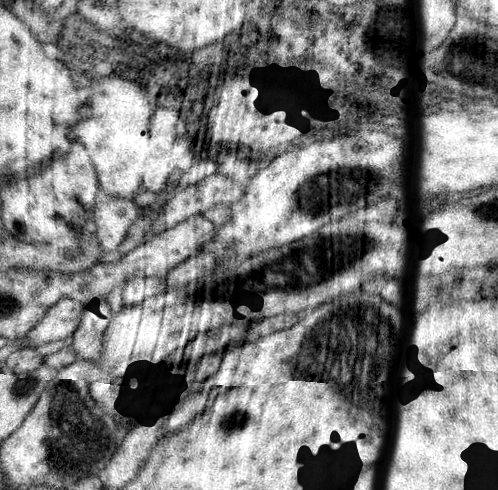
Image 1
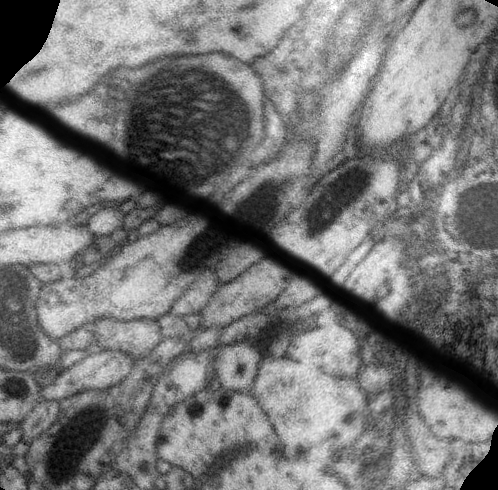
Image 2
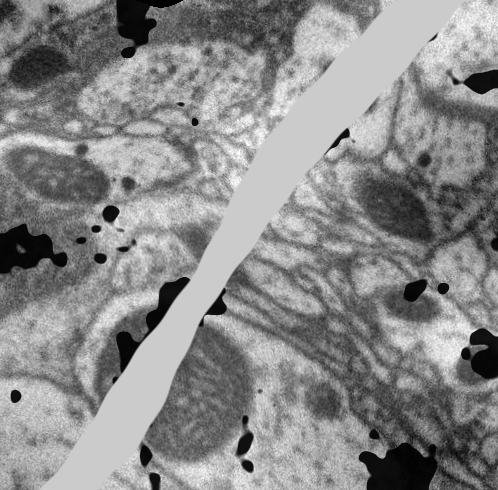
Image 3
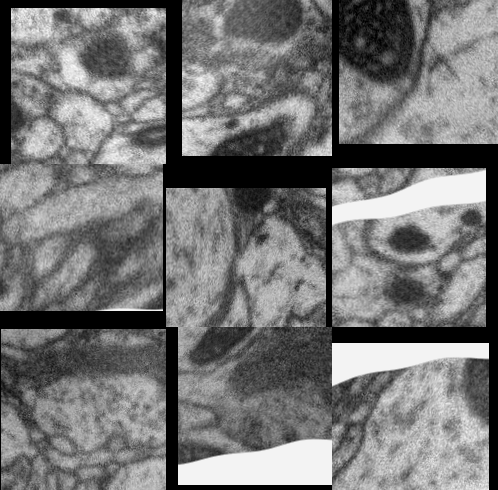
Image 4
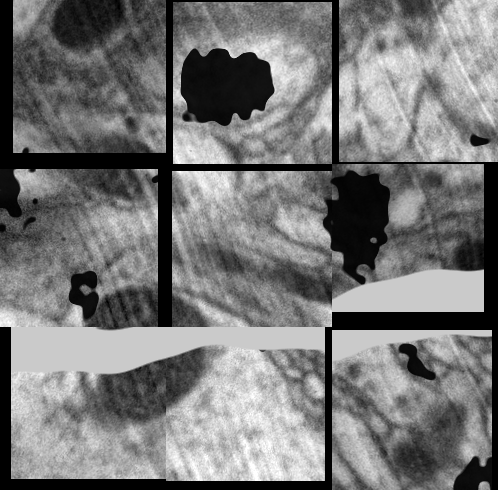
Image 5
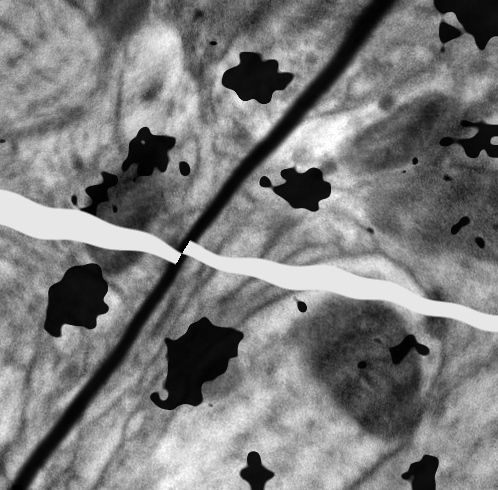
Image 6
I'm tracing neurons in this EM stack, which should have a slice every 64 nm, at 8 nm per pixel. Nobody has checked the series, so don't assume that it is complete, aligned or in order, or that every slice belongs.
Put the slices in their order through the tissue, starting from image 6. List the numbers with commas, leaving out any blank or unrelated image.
6, 3, 4, 5, 2, 1

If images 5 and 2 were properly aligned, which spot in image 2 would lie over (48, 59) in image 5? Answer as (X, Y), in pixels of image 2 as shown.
(472, 165)

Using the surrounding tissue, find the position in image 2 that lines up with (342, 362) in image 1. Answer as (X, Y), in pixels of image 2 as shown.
(174, 141)

